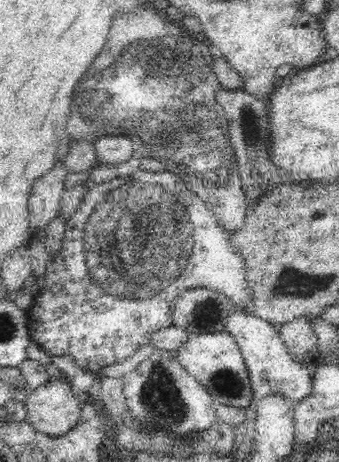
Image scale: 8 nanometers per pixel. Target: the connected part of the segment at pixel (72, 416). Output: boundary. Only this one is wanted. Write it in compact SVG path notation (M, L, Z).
M56 378L49 384L37 387L28 393L28 398L24 402L27 408L27 421L36 432L43 432L52 438L60 438L78 424L82 399L71 390L68 382Z

